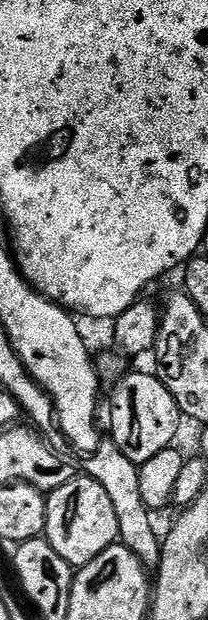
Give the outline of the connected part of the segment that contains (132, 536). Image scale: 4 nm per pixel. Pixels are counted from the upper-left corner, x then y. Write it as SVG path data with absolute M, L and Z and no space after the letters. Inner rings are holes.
M104 437L100 447L94 453L89 454L83 461L83 472L96 479L108 492L112 500L112 507L116 510L118 519L118 534L121 544L129 547L141 560L148 571L157 570L162 559L161 538L152 525L152 513L140 495L139 466L134 465L130 459L118 447L113 438Z

